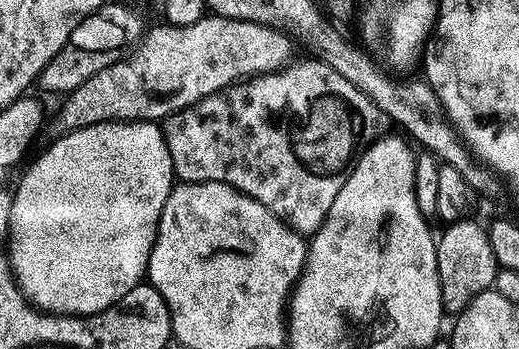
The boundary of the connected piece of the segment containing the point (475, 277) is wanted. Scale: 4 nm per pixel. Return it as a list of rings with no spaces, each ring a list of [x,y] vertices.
[[[466,220],[451,222],[437,238],[437,271],[441,289],[441,308],[446,315],[456,316],[464,312],[467,304],[484,290],[492,287],[499,269],[495,252],[491,252],[489,231],[484,225]]]

